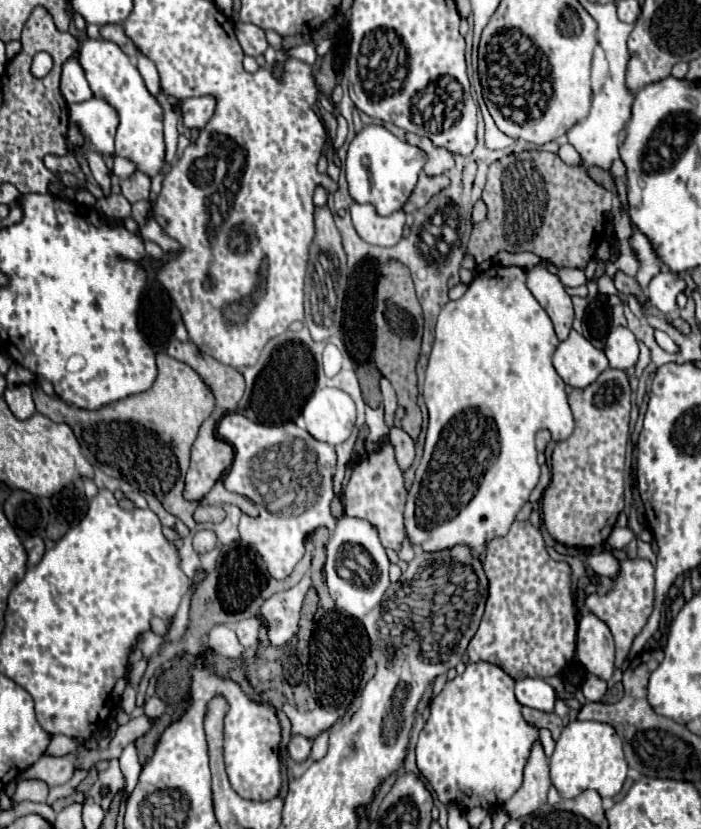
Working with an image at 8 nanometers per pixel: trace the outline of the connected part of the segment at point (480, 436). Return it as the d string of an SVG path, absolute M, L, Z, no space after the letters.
M495 263L491 269L475 275L475 279L469 283L467 293L461 299L449 301L441 309L439 319L437 319L437 329L435 329L433 351L431 351L429 365L425 371L425 387L423 387L423 399L425 399L425 405L429 409L429 429L427 429L425 453L423 453L419 469L415 473L415 481L413 481L413 487L407 495L407 507L405 507L405 529L407 529L407 535L413 543L421 545L425 551L441 551L445 547L455 547L457 543L469 543L469 547L473 547L473 555L479 557L485 549L485 543L489 543L489 539L507 535L511 523L515 521L515 515L529 501L529 495L539 481L539 465L537 465L537 449L535 449L537 431L549 429L553 437L565 437L567 439L575 427L573 415L571 415L571 409L567 403L565 383L557 375L557 371L551 363L551 357L553 357L557 345L559 345L559 341L555 341L553 323L551 323L549 315L545 313L545 309L537 303L537 299L527 289L525 269L521 269L517 265L505 267L505 265Z

